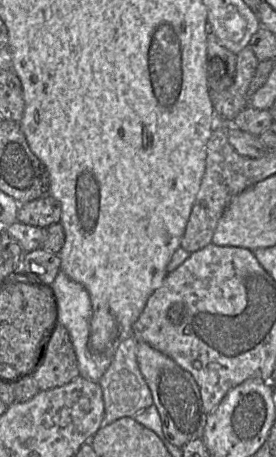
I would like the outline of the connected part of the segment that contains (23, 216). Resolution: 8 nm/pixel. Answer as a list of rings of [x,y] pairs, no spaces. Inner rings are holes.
[[[50,195],[19,204],[17,222],[47,228],[60,222],[61,204]]]

